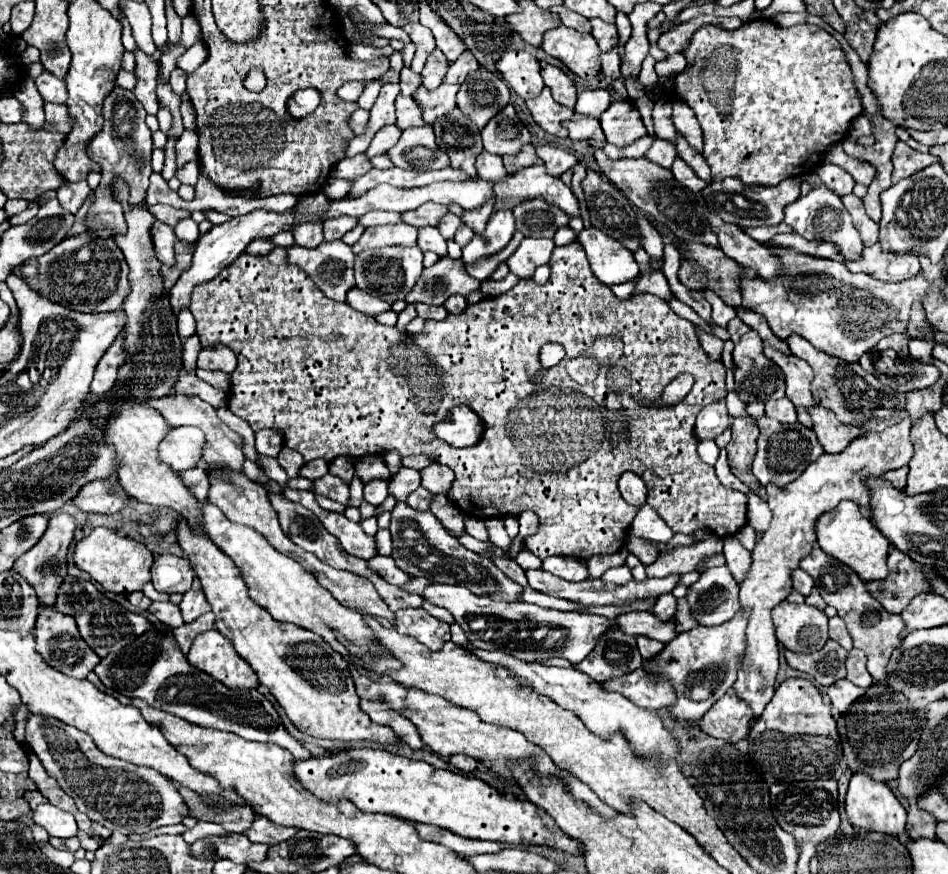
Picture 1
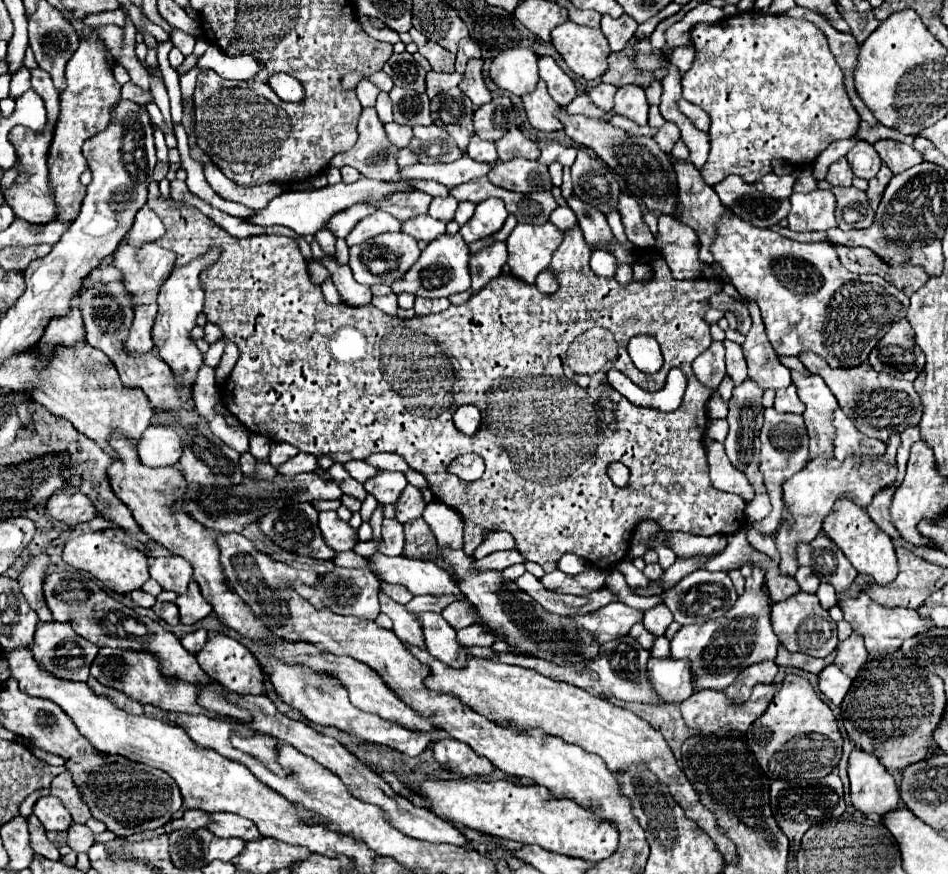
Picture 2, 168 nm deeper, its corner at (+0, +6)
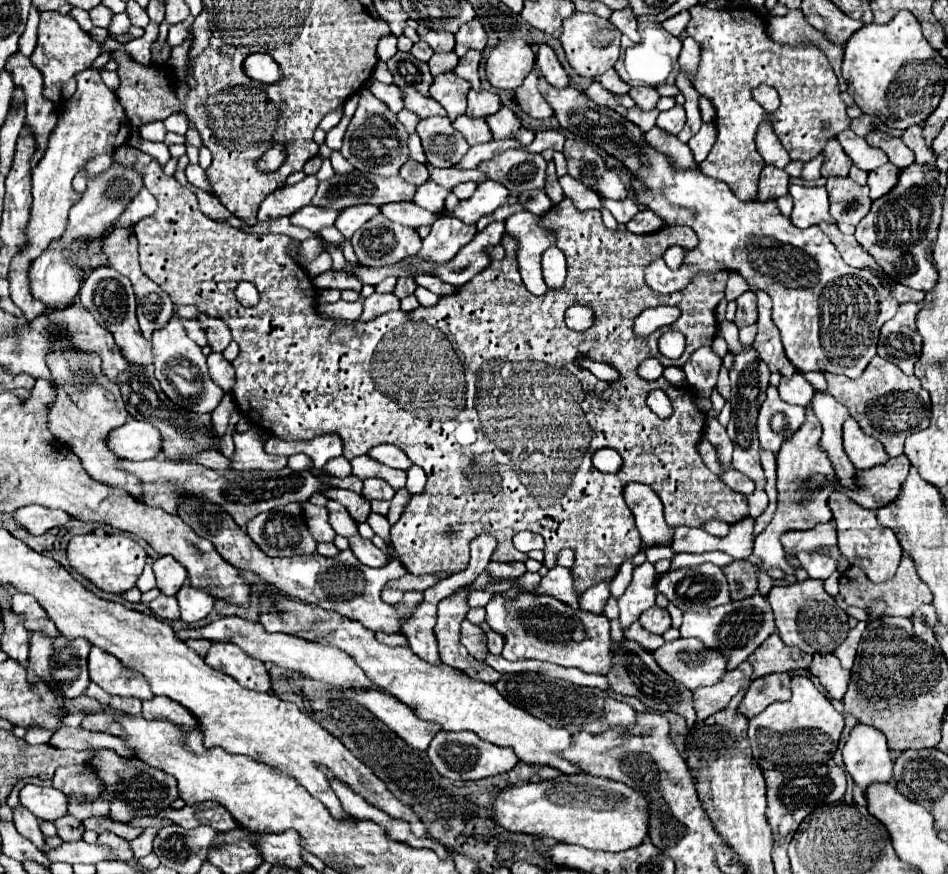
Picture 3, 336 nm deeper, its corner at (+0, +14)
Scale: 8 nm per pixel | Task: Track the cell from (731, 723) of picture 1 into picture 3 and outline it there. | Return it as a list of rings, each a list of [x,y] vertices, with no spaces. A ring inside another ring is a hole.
[[[769,674],[753,680],[739,706],[739,712],[743,712],[747,718],[753,718],[759,712],[763,712],[769,704],[777,700],[789,700],[791,698],[789,682],[791,682],[789,674]]]

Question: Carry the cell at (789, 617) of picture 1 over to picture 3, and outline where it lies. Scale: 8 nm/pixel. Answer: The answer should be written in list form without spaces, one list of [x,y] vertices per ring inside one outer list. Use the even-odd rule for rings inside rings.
[[[803,580],[793,586],[773,586],[767,594],[773,608],[777,630],[787,646],[797,646],[803,652],[835,652],[847,638],[849,624],[847,612],[837,606],[835,598],[829,596],[821,580]]]

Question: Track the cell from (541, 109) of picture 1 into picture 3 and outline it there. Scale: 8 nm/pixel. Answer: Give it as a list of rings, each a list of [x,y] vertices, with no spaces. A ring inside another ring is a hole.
[[[531,70],[527,74],[527,78],[523,80],[523,84],[515,90],[517,94],[517,102],[523,108],[523,112],[527,112],[531,118],[551,118],[553,110],[551,106],[545,102],[545,98],[541,96],[539,88],[537,88],[537,74],[535,70]]]

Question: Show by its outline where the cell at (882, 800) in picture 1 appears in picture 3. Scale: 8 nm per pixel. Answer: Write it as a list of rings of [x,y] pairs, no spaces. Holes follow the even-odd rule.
[[[857,724],[843,746],[845,768],[863,790],[873,782],[893,778],[893,758],[885,736],[867,724]]]

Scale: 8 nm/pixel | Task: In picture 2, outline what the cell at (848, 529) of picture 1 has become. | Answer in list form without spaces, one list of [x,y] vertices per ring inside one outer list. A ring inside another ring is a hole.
[[[841,498],[835,502],[835,510],[825,518],[823,522],[823,534],[831,538],[839,550],[849,558],[849,562],[855,566],[859,574],[873,576],[879,584],[889,584],[897,576],[897,558],[895,558],[895,546],[891,538],[875,526],[875,522],[867,516],[863,508],[859,508],[855,502]]]

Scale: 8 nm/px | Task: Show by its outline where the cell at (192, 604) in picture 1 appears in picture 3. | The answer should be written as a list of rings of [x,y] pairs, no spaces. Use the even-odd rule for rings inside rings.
[[[185,584],[177,592],[177,602],[181,606],[181,620],[183,622],[197,622],[197,620],[203,620],[211,612],[215,600],[205,590]]]

